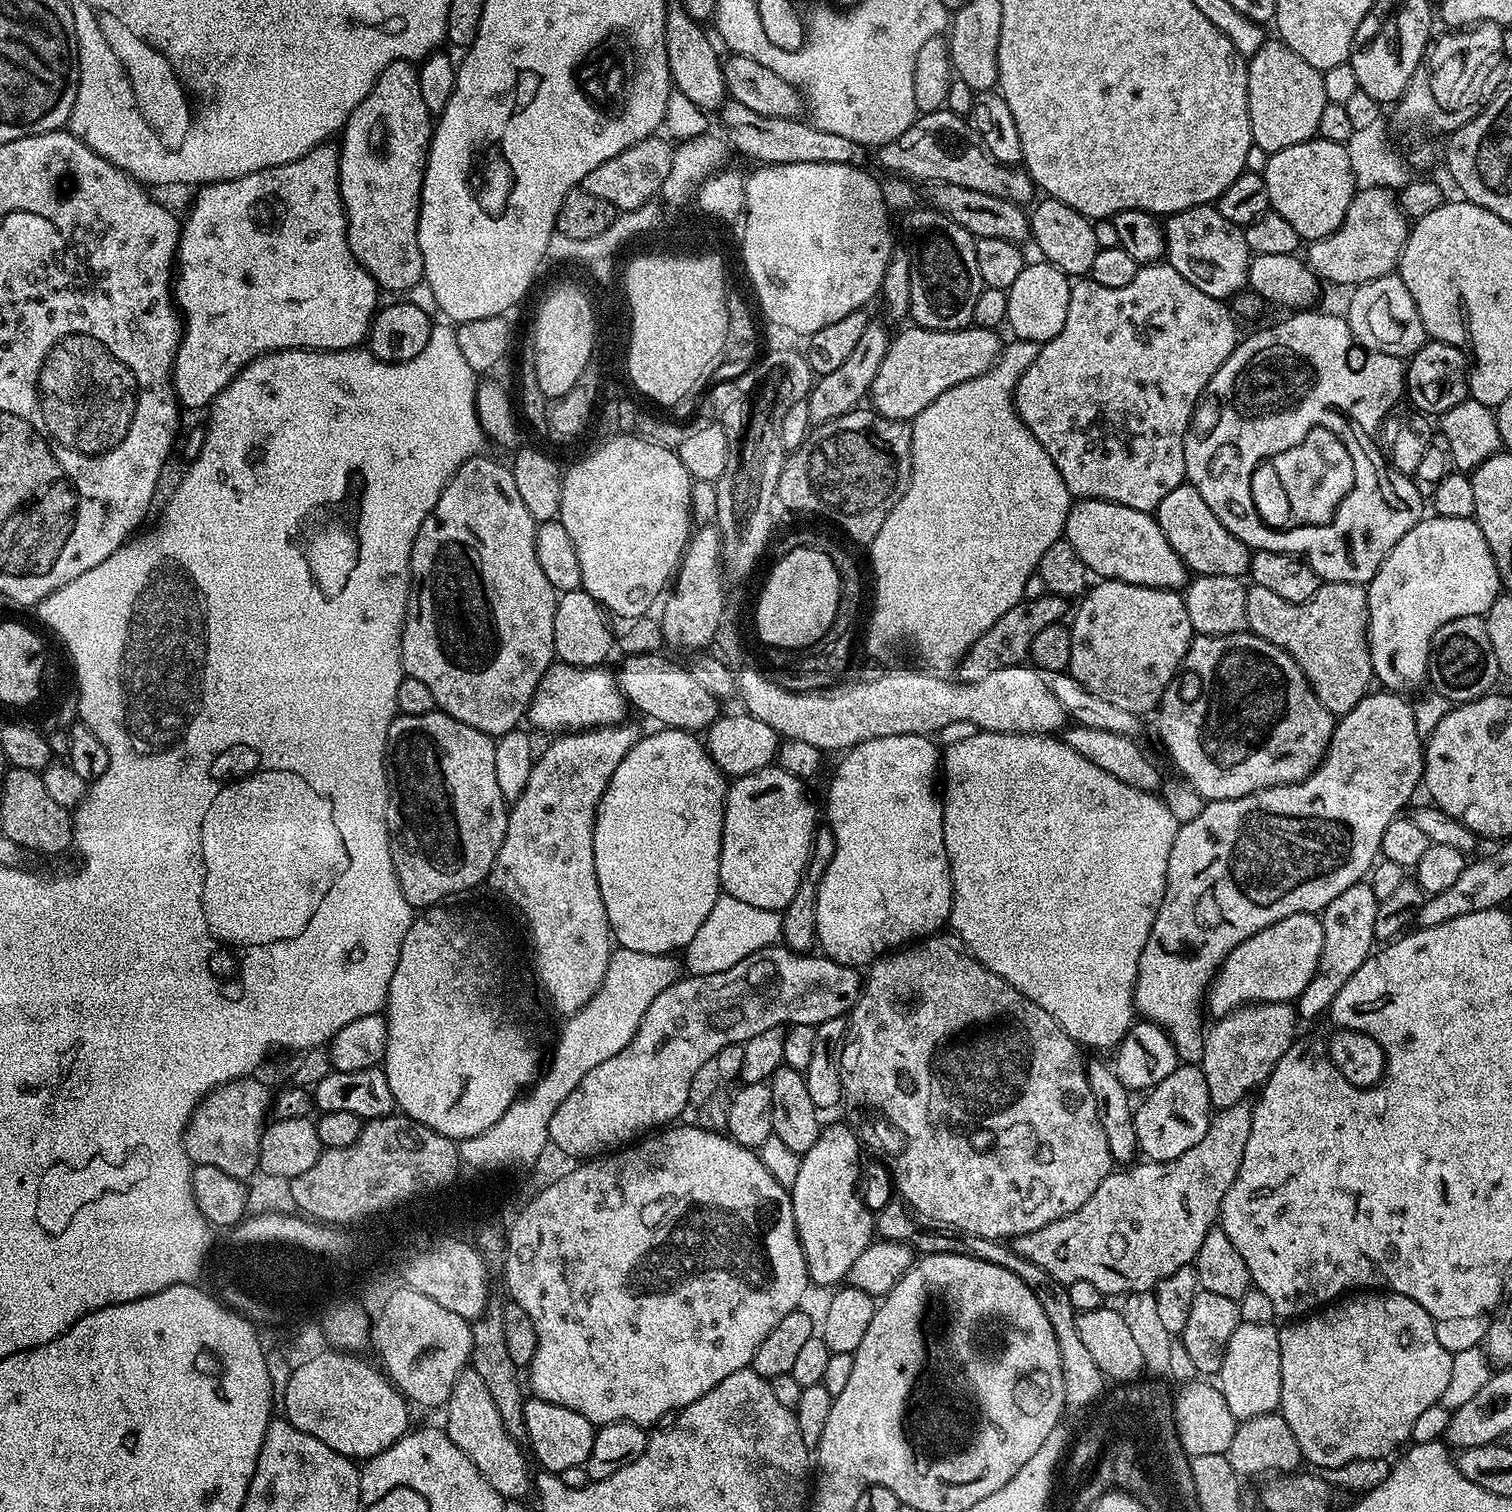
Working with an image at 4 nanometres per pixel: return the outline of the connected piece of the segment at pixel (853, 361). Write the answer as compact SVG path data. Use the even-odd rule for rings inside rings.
M869 319L866 330L860 335L859 341L854 345L854 351L838 366L838 370L830 370L830 374L819 377L813 383L812 391L809 392L807 402L810 410L810 418L813 425L825 424L842 414L852 412L861 407L860 400L872 391L874 374L878 374L878 366L882 366L882 358L886 358L886 350L890 339L889 325L883 319Z

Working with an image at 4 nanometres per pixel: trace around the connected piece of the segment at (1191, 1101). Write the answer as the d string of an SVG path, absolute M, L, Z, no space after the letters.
M1181 1063L1174 1074L1166 1074L1155 1084L1144 1101L1134 1108L1132 1121L1136 1127L1136 1146L1152 1162L1177 1160L1190 1146L1198 1146L1208 1132L1208 1121L1214 1109L1206 1090L1206 1078L1199 1066Z

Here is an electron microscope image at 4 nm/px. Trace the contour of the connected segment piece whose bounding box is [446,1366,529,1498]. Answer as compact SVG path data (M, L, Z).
M471 1366L458 1374L458 1382L454 1382L454 1390L450 1390L446 1411L446 1431L454 1446L458 1446L458 1450L462 1450L462 1454L466 1454L466 1458L470 1458L474 1466L478 1466L482 1478L486 1478L486 1482L494 1486L497 1494L505 1498L527 1497L529 1457L521 1441L510 1438L506 1426L502 1426L502 1418L494 1407L494 1398L490 1398L490 1389Z

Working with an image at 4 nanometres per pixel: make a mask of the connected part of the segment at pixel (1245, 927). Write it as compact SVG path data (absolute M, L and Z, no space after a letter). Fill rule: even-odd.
M1373 691L1362 697L1358 706L1354 706L1354 710L1350 710L1345 716L1336 720L1336 728L1332 731L1332 741L1328 743L1324 760L1305 780L1299 780L1297 784L1283 784L1266 790L1258 790L1254 794L1246 794L1246 798L1209 800L1203 805L1205 808L1197 816L1190 817L1185 824L1183 821L1177 827L1174 846L1170 850L1168 869L1166 870L1166 890L1158 914L1154 918L1150 938L1146 938L1146 946L1142 950L1142 958L1138 962L1132 1003L1135 1011L1143 1019L1160 1025L1170 1033L1172 1042L1176 1045L1177 1057L1181 1061L1184 1061L1187 1056L1192 1056L1194 1052L1202 1052L1204 1049L1206 997L1212 977L1220 969L1221 964L1230 954L1230 950L1234 950L1234 946L1246 942L1246 938L1266 930L1266 926L1270 926L1290 914L1323 913L1324 907L1330 902L1334 902L1334 898L1338 898L1338 894L1342 894L1342 890L1350 890L1350 886L1361 883L1371 873L1372 865L1380 856L1380 843L1386 826L1409 807L1408 799L1415 794L1416 788L1418 792L1421 787L1424 775L1425 745L1422 743L1422 733L1418 730L1418 726L1414 726L1412 704L1404 701L1402 697L1396 696L1400 694L1395 691L1379 691Z

